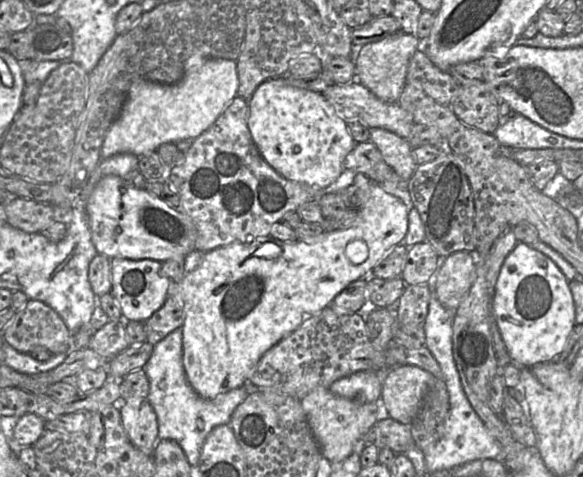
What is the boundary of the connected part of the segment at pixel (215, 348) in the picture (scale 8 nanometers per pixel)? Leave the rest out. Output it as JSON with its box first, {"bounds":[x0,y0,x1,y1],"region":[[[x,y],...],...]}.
{"bounds":[170,172,409,399],"region":[[[356,172],[353,184],[355,184],[359,189],[361,207],[358,209],[358,218],[351,227],[331,232],[324,231],[324,233],[314,242],[304,242],[299,239],[296,241],[280,241],[270,235],[258,237],[251,242],[234,242],[203,253],[199,265],[193,271],[186,273],[178,284],[173,284],[170,281],[170,289],[172,289],[173,285],[179,286],[179,292],[181,293],[184,303],[184,322],[181,327],[183,334],[182,363],[184,372],[191,387],[201,397],[205,399],[213,399],[219,394],[249,384],[249,375],[252,373],[252,370],[256,367],[261,357],[268,350],[297,330],[308,318],[320,313],[323,309],[328,307],[335,296],[351,282],[364,277],[369,277],[372,269],[386,253],[388,253],[394,246],[404,243],[404,238],[407,234],[409,225],[409,210],[402,200],[390,193],[387,193],[380,184],[373,182],[369,177],[361,172]]]}

